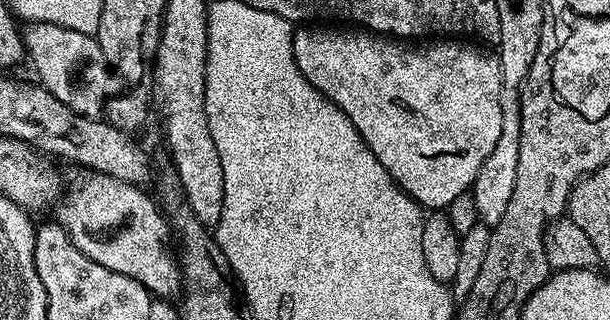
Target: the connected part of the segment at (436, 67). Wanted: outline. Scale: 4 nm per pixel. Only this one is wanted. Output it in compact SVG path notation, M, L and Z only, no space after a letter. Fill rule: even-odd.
M302 24L294 30L294 59L300 68L300 72L314 85L320 93L331 98L335 104L352 120L352 124L360 132L364 144L384 164L384 168L394 177L394 183L402 189L405 194L410 195L419 206L427 211L434 212L439 209L438 202L448 204L456 200L456 196L467 193L476 180L476 174L480 166L487 159L488 154L499 139L501 126L500 112L500 90L501 90L501 68L499 61L493 53L485 54L474 46L461 46L458 40L434 40L431 46L422 46L417 50L417 45L407 44L394 36L379 34L365 28L350 28L354 30L341 30L338 24Z

